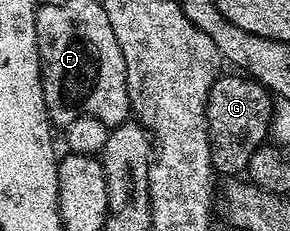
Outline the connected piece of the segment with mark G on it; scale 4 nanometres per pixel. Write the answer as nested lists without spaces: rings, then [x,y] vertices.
[[[245,74],[218,75],[205,103],[205,122],[209,131],[211,162],[222,177],[233,178],[244,173],[255,150],[266,143],[273,123],[274,97],[270,89]]]

